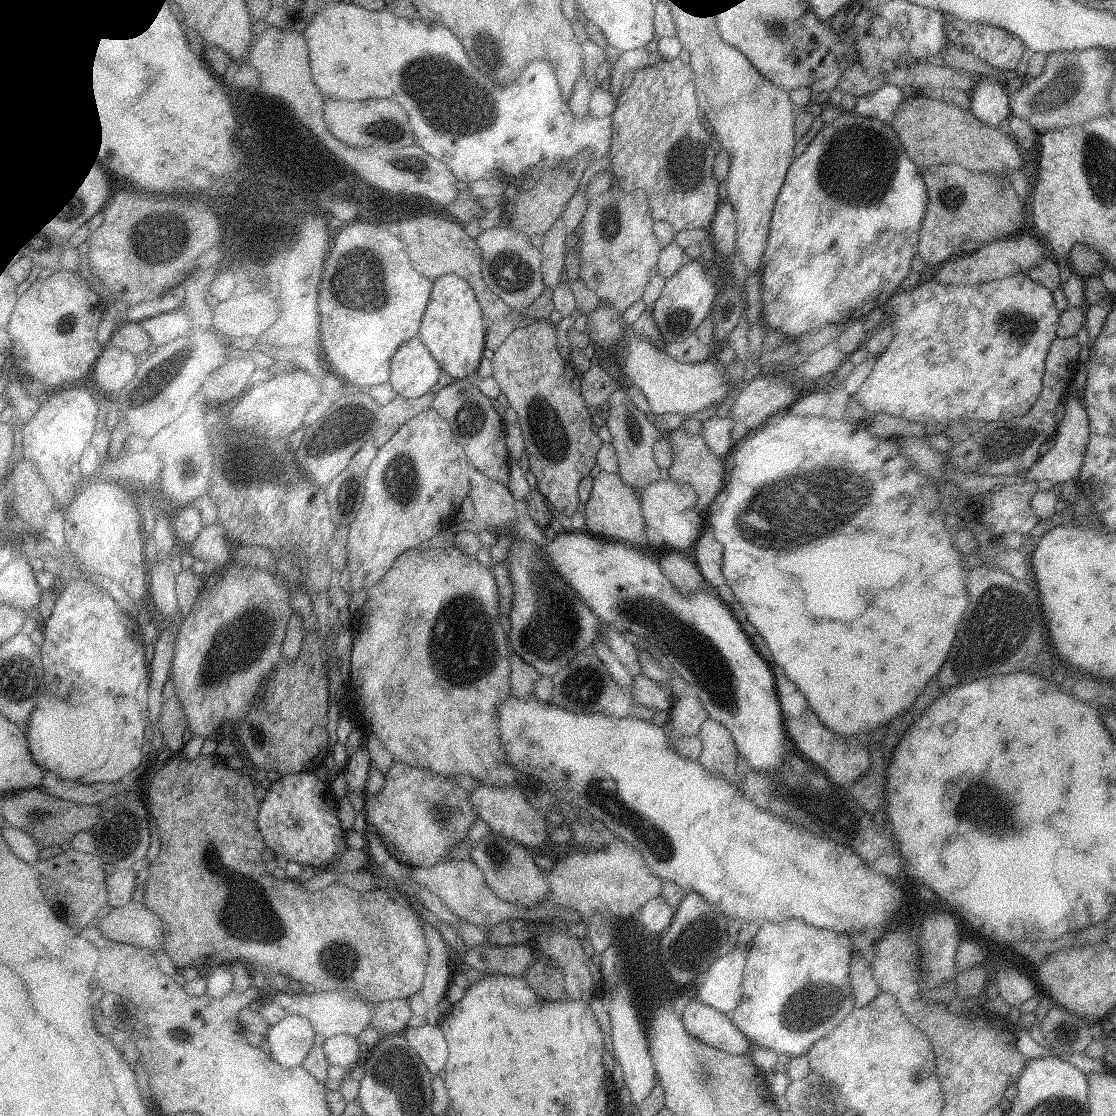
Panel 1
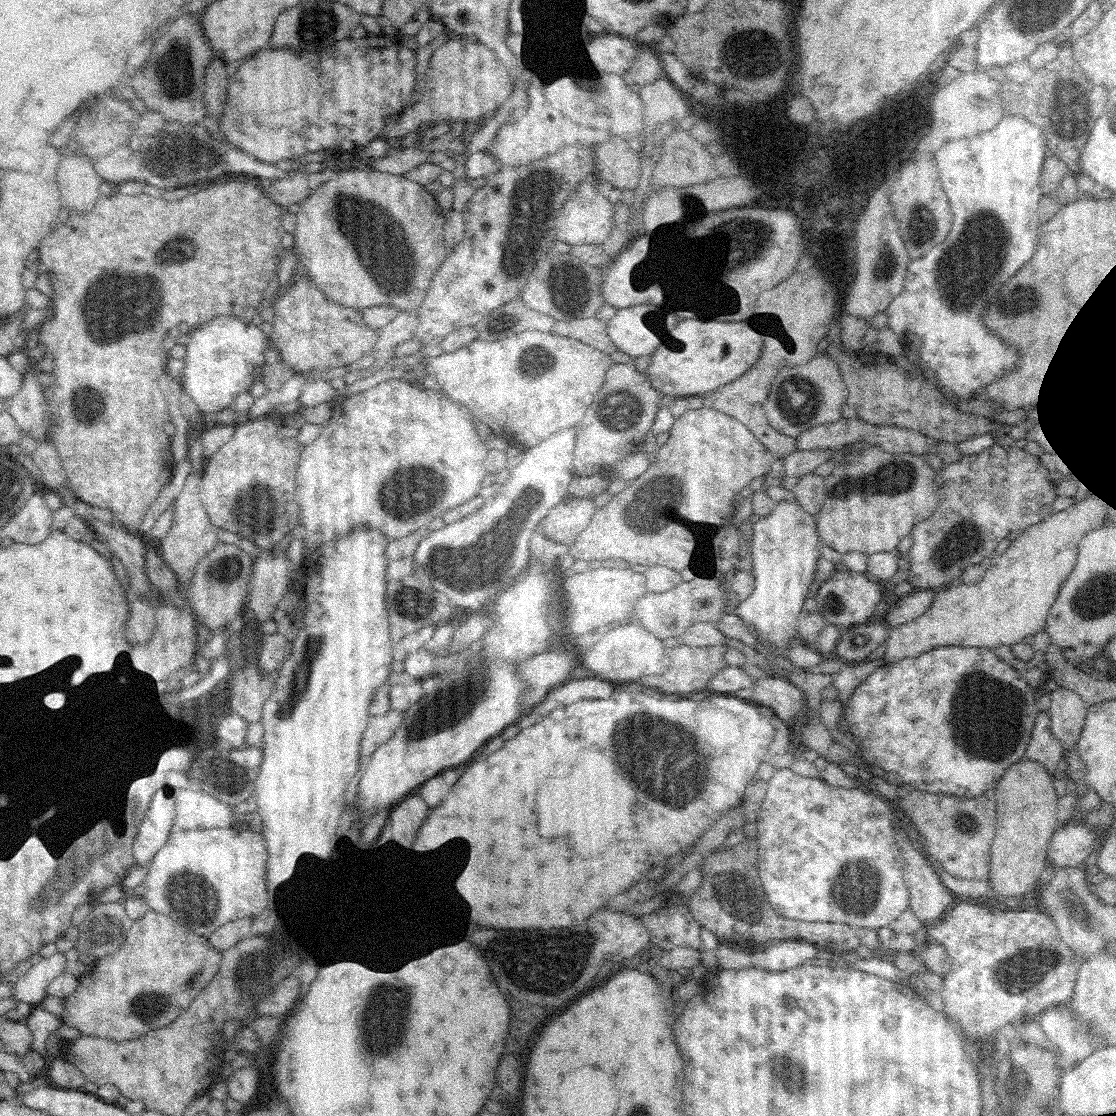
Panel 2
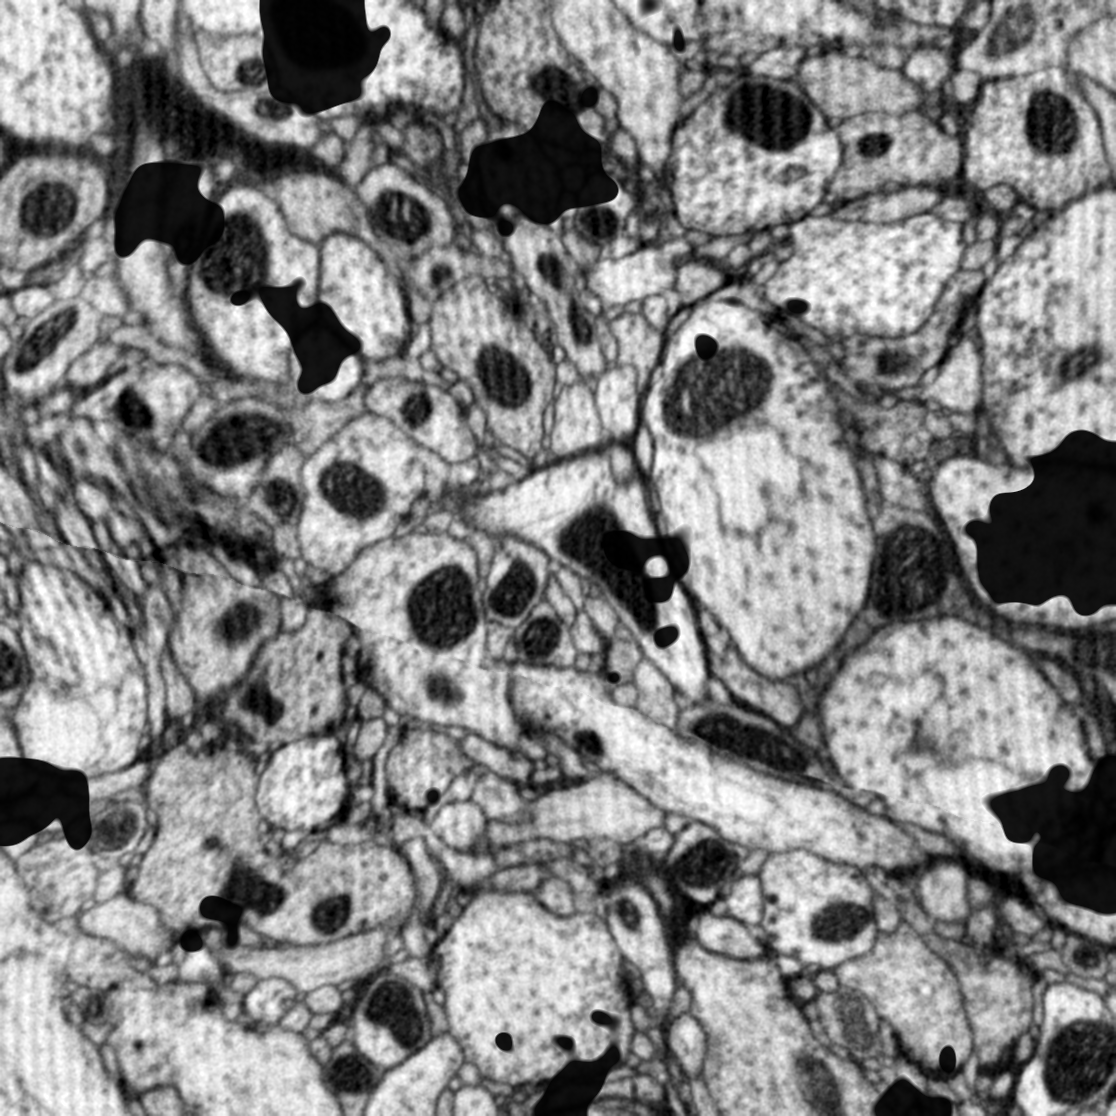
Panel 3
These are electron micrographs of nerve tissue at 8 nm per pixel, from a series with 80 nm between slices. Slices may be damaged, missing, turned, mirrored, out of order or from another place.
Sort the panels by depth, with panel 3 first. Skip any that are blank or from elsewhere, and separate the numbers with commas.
3, 1, 2

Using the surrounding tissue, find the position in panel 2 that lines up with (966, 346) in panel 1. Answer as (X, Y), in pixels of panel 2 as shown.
(830, 849)

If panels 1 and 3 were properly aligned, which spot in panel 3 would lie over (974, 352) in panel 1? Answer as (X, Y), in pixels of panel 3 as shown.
(863, 275)

